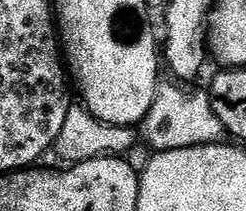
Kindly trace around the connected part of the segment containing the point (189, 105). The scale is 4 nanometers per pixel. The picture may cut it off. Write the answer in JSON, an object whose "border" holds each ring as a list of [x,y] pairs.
{"border":[[[178,82],[159,83],[158,92],[150,104],[148,114],[140,125],[140,136],[150,150],[167,152],[168,150],[184,150],[201,144],[217,144],[223,139],[224,129],[220,118],[210,105],[209,91],[193,92],[193,87],[183,86]]]}

